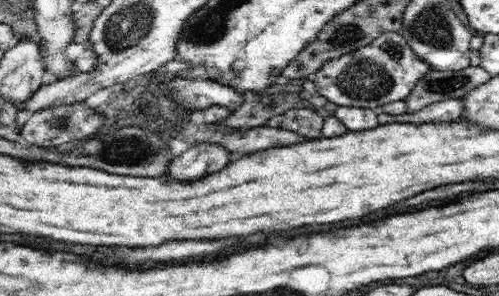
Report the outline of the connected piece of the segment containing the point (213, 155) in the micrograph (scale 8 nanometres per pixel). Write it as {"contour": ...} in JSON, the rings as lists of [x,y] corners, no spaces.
{"contour":[[[196,143],[171,159],[168,179],[198,181],[210,173],[224,169],[234,156],[218,143]]]}

